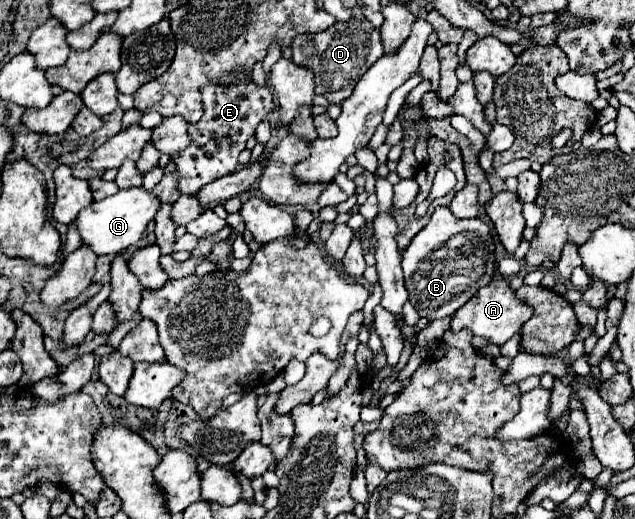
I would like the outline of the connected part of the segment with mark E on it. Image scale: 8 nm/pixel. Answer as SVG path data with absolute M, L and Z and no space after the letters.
M210 82L201 88L203 118L189 126L193 142L171 156L179 174L179 190L183 194L197 194L205 184L231 174L237 170L237 158L245 150L245 142L255 134L255 128L265 120L267 112L273 108L271 92L267 86L260 87L254 82L233 82L229 86Z

